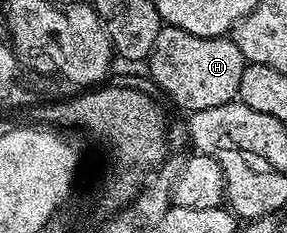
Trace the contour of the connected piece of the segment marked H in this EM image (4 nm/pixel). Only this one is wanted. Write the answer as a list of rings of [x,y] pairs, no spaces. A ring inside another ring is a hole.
[[[168,26],[162,27],[155,39],[153,52],[147,59],[154,82],[185,114],[234,103],[246,63],[243,50],[239,50],[236,39],[228,35],[200,36]]]

